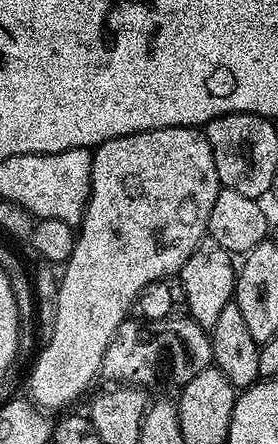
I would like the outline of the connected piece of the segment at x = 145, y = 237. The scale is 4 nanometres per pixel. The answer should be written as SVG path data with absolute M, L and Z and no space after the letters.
M168 127L124 135L108 139L93 150L90 198L76 229L74 250L64 263L66 270L60 273L51 335L45 338L46 346L30 369L28 397L33 404L43 411L65 410L68 407L65 405L89 387L86 377L99 376L104 351L148 283L181 274L188 255L207 236L208 215L212 215L212 203L216 203L219 188L212 147L205 132L194 127Z

